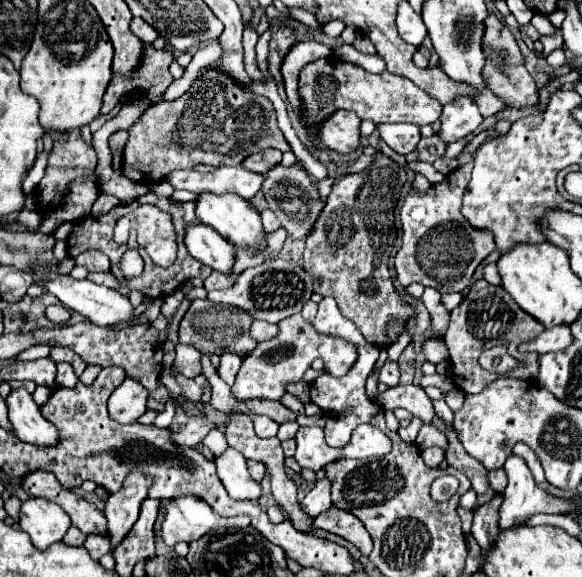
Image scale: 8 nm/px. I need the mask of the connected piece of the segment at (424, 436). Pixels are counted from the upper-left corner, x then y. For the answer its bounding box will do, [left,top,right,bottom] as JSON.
[415,426,447,450]

